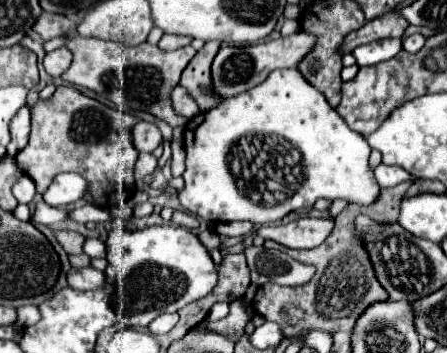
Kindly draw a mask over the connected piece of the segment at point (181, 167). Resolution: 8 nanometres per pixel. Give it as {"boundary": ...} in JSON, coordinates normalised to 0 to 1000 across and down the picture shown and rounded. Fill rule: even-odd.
{"boundary":[[[383,399],[383,490],[387,501],[400,501],[414,484],[414,428],[409,405]]]}

